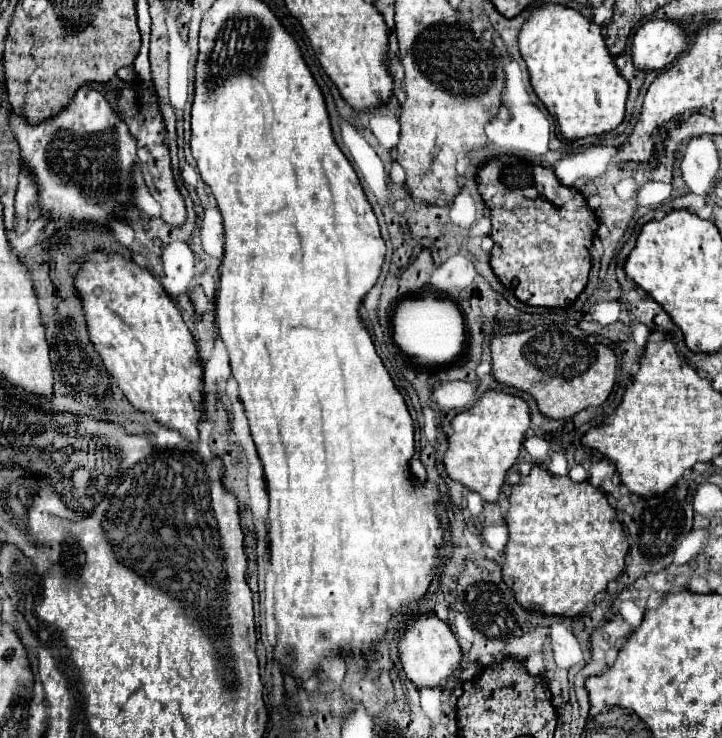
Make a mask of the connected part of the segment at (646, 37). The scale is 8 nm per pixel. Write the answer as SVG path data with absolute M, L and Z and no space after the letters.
M648 20L648 22L644 22L632 38L630 56L632 56L634 68L642 70L642 72L666 68L686 48L688 38L690 38L690 34L686 32L686 24L682 24L682 22L672 22L672 20Z

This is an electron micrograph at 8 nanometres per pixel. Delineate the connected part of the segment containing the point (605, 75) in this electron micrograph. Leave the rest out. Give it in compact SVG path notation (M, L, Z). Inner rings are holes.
M540 4L524 22L518 36L520 56L530 74L532 90L558 122L566 140L614 130L626 110L628 82L612 64L602 28L586 20L578 10L562 4Z

